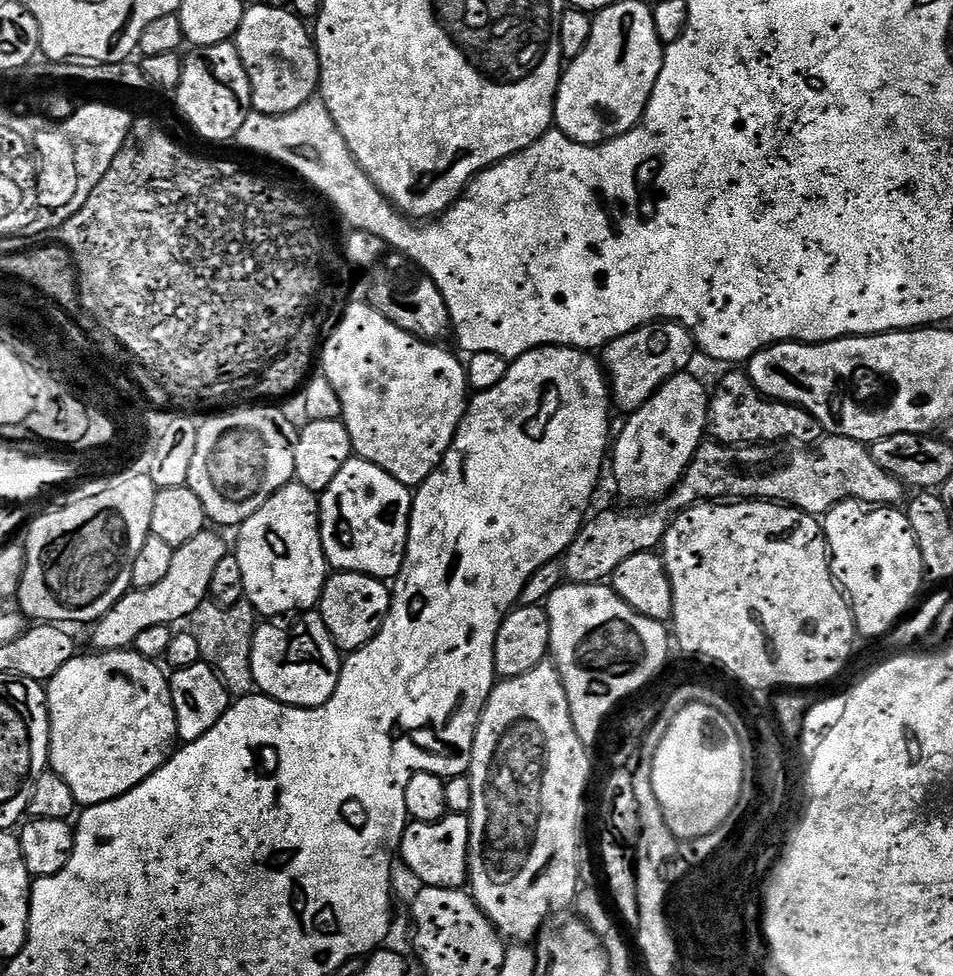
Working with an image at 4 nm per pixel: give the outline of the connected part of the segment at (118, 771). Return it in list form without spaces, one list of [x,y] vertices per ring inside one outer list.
[[[134,650],[97,652],[92,656],[78,654],[58,674],[46,681],[48,693],[48,762],[70,786],[77,805],[91,806],[116,800],[138,786],[154,770],[168,761],[177,743],[176,715],[172,705],[172,689],[165,669],[155,660],[147,660]]]

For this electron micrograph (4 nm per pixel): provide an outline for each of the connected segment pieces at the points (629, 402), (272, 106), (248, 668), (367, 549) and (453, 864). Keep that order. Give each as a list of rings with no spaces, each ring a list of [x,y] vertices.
[[[671,322],[643,324],[638,330],[617,340],[611,340],[602,349],[602,363],[610,385],[610,400],[624,411],[636,412],[664,383],[689,367],[692,355],[697,355],[696,341],[681,326]]]
[[[263,2],[245,7],[234,43],[246,66],[252,87],[252,106],[267,116],[281,116],[298,110],[317,95],[320,87],[320,59],[313,33],[303,19],[287,7],[266,6]]]
[[[209,598],[190,617],[190,631],[198,638],[200,659],[216,671],[229,697],[247,696],[256,688],[252,673],[252,643],[257,627],[258,613],[247,602],[224,608]]]
[[[359,458],[348,460],[319,497],[320,537],[329,569],[395,581],[404,565],[413,495],[413,489],[386,474],[382,466]]]
[[[449,814],[444,816],[438,822],[431,824],[430,822],[412,822],[409,823],[408,829],[404,831],[404,837],[400,840],[400,847],[398,849],[399,859],[404,859],[404,864],[417,876],[421,881],[421,885],[430,887],[430,888],[458,888],[463,889],[465,885],[469,883],[468,878],[468,843],[470,842],[470,826],[468,825],[469,817],[464,814]]]

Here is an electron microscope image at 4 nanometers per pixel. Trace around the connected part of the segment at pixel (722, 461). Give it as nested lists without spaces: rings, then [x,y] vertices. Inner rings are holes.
[[[825,435],[815,446],[789,446],[779,444],[717,444],[705,442],[694,454],[686,474],[676,483],[663,502],[651,506],[632,506],[629,512],[600,512],[585,523],[572,540],[562,557],[564,575],[574,584],[599,584],[607,581],[630,558],[639,552],[651,552],[661,547],[670,521],[677,512],[701,502],[739,502],[741,500],[766,500],[786,504],[817,518],[823,517],[835,504],[843,500],[859,500],[864,506],[896,506],[905,499],[905,485],[895,480],[886,470],[874,462],[871,451],[865,445],[845,436]]]

